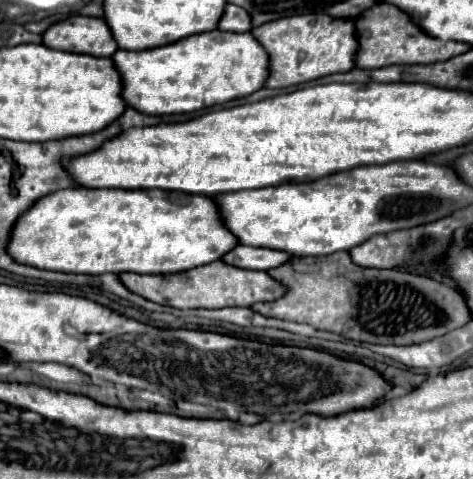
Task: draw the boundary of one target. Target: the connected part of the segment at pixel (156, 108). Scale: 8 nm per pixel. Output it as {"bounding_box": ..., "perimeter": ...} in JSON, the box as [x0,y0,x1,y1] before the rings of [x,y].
{"bounding_box":[111,32,267,116],"perimeter":[[[201,32],[179,44],[167,44],[167,48],[151,48],[151,52],[123,52],[119,48],[111,60],[123,80],[121,98],[125,104],[153,116],[195,112],[243,98],[259,90],[267,78],[267,52],[251,32]]]}

